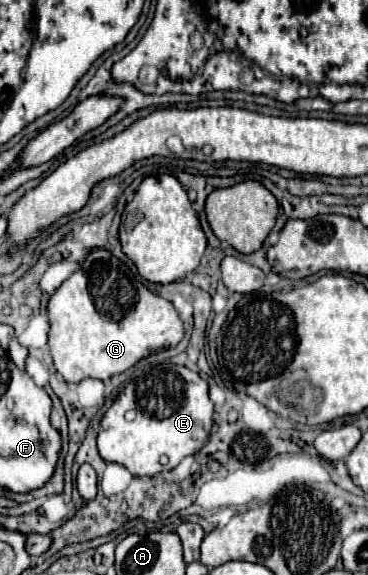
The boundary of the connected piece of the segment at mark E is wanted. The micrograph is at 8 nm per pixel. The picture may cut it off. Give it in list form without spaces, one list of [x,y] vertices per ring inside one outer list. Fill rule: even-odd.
[[[159,364],[151,372],[147,372],[141,380],[141,392],[135,382],[127,384],[125,390],[115,398],[113,406],[101,420],[99,428],[99,454],[107,462],[115,462],[125,466],[133,476],[155,476],[161,472],[173,470],[185,456],[197,454],[209,440],[209,432],[213,428],[213,402],[209,400],[207,382],[193,370],[177,364]],[[135,410],[137,416],[133,422],[125,420],[125,414]]]

